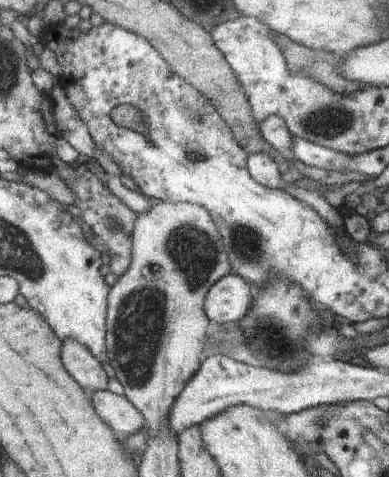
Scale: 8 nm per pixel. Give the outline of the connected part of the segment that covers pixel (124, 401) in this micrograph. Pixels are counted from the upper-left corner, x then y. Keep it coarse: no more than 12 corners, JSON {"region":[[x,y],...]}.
{"region":[[103,390],[91,399],[120,435],[146,426],[144,413],[124,394]]}

